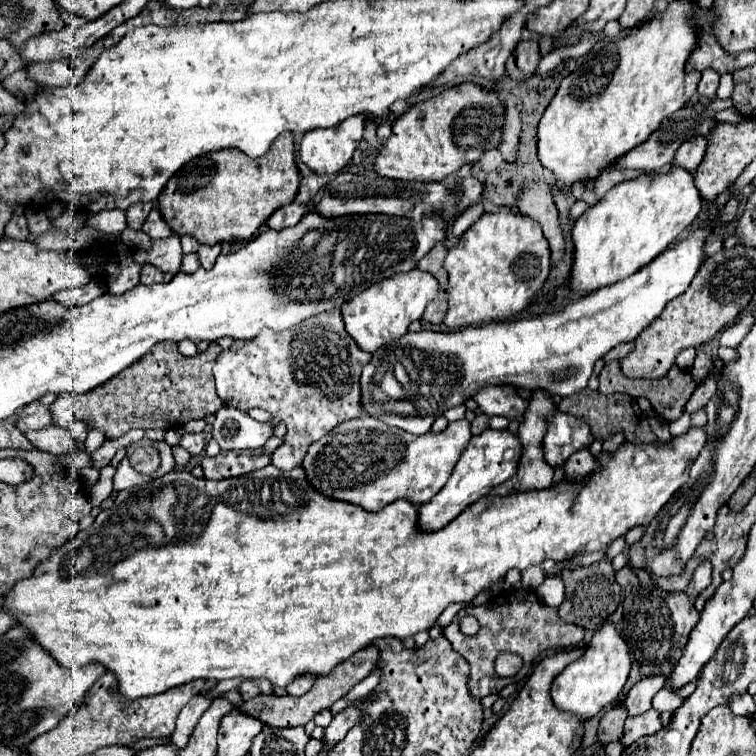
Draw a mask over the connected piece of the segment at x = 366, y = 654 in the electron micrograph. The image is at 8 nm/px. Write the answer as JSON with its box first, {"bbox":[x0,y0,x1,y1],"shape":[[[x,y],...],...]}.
{"bbox":[241,646,379,728],"shape":[[[369,646],[369,650],[359,650],[357,654],[353,654],[353,658],[349,658],[349,662],[341,662],[341,666],[337,666],[337,670],[333,670],[333,674],[327,674],[325,678],[317,678],[315,686],[307,694],[303,694],[303,696],[259,694],[259,696],[243,702],[241,710],[245,710],[247,714],[253,714],[267,726],[275,726],[275,728],[305,726],[307,722],[311,722],[315,718],[317,712],[329,708],[333,702],[337,702],[341,696],[345,696],[357,682],[361,682],[365,676],[369,676],[373,672],[373,668],[377,666],[377,658],[379,658],[379,648]]]}

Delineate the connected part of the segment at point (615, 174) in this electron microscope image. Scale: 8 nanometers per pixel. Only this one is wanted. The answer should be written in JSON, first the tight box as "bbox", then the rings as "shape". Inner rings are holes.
{"bbox":[595,170,639,198],"shape":[[[605,170],[597,180],[595,180],[595,194],[599,198],[603,198],[613,186],[621,184],[623,180],[629,180],[633,176],[637,176],[639,172],[633,172],[633,170],[627,170],[627,172],[619,172],[619,170]]]}

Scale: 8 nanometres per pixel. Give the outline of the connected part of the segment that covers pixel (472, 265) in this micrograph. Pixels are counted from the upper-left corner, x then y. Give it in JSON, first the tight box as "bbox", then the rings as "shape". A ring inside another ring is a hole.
{"bbox":[445,208,549,328],"shape":[[[501,208],[499,212],[485,212],[459,238],[459,244],[453,246],[445,258],[445,270],[449,274],[449,310],[445,316],[445,324],[449,328],[465,328],[485,322],[503,322],[525,310],[549,276],[549,256],[549,244],[537,222],[509,208]]]}

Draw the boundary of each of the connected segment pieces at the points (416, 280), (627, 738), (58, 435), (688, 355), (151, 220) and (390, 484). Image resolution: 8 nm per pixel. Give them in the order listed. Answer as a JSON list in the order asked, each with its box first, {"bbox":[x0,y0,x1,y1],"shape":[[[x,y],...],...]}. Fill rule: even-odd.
[{"bbox":[341,268,439,352],"shape":[[[419,268],[411,272],[399,272],[379,284],[369,286],[369,290],[363,290],[357,298],[343,304],[341,310],[343,310],[345,328],[361,350],[375,352],[377,348],[389,344],[391,340],[401,338],[401,334],[407,332],[409,324],[421,318],[425,306],[437,298],[437,292],[439,292],[439,282],[433,274],[421,272]]]},{"bbox":[623,708,663,746],"shape":[[[651,708],[647,710],[645,714],[639,714],[639,716],[629,716],[625,720],[625,734],[623,734],[623,744],[629,746],[633,744],[635,740],[639,740],[641,736],[649,736],[649,734],[655,734],[663,728],[663,722],[661,722],[661,714]]]},{"bbox":[27,426,79,454],"shape":[[[47,426],[39,432],[27,432],[27,438],[33,442],[37,450],[49,452],[49,454],[69,454],[69,452],[79,452],[77,444],[73,442],[71,434],[63,426]]]},{"bbox":[675,348,695,370],"shape":[[[689,348],[689,350],[681,350],[679,354],[677,354],[677,360],[675,360],[675,364],[681,368],[681,370],[691,370],[691,366],[693,366],[693,360],[695,360],[695,350],[693,348]]]},{"bbox":[143,206,175,238],"shape":[[[153,206],[151,214],[147,216],[145,226],[143,226],[143,232],[149,234],[151,238],[169,238],[169,236],[175,234],[175,232],[169,228],[169,224],[161,218],[161,212],[157,210],[157,206]]]},{"bbox":[303,416,473,512],"shape":[[[373,416],[347,420],[309,446],[303,460],[309,482],[329,498],[357,502],[369,512],[405,498],[413,504],[429,502],[449,480],[465,446],[473,438],[471,422],[457,420],[435,434],[415,436],[401,428],[391,428]]]}]

